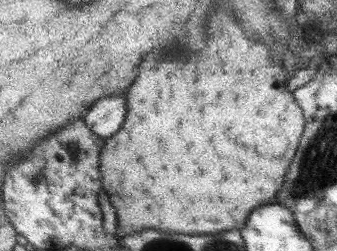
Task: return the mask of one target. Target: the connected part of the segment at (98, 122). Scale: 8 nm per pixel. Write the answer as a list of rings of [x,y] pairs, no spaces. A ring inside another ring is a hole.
[[[105,98],[87,113],[88,125],[104,139],[113,138],[125,124],[125,98]]]

